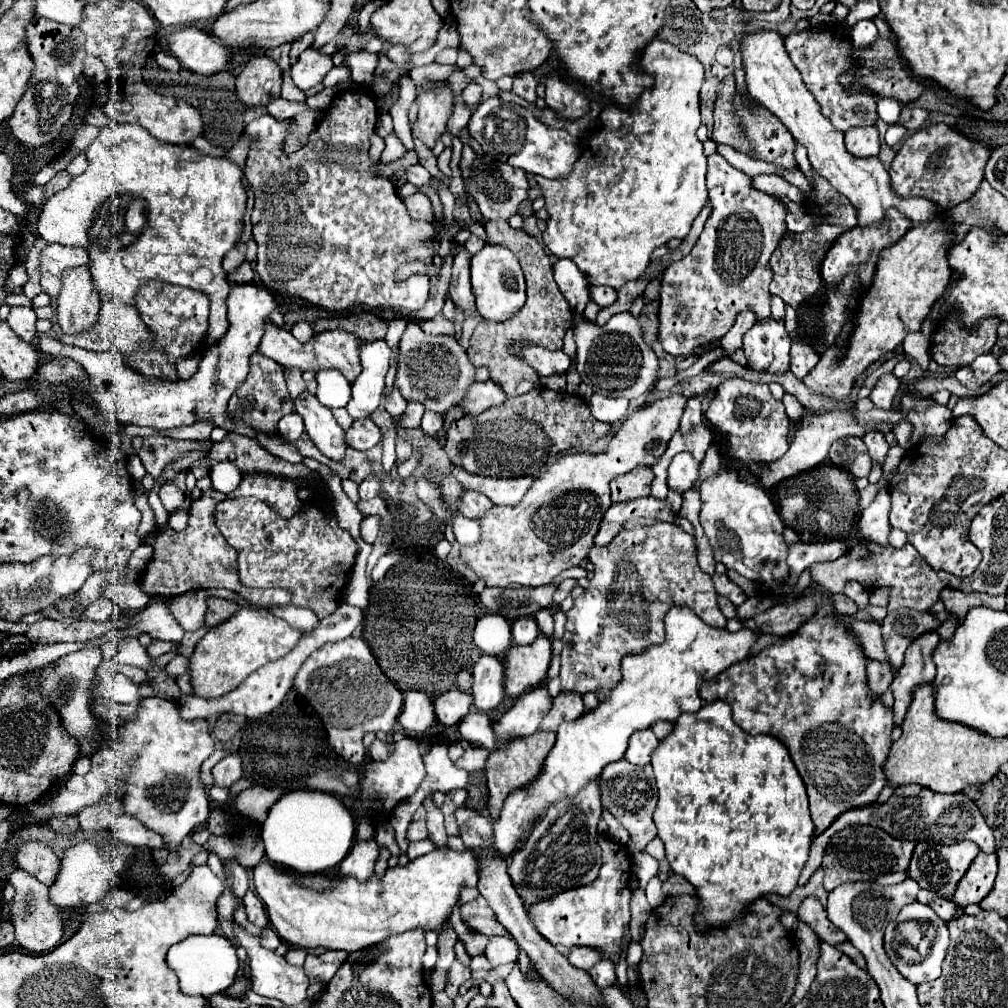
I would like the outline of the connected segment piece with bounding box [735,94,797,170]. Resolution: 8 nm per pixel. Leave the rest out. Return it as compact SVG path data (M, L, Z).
M735 94L735 104L737 104L737 118L741 122L741 130L755 146L757 158L777 164L781 168L795 170L797 166L793 156L795 140L789 134L789 130L759 104L755 104L755 112L749 112L739 94Z

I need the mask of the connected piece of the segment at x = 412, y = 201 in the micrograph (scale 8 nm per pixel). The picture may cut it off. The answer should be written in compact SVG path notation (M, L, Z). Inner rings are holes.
M415 192L413 196L403 198L403 204L405 204L405 208L407 208L407 214L409 214L413 220L431 220L431 218L433 218L431 200L429 200L425 194Z

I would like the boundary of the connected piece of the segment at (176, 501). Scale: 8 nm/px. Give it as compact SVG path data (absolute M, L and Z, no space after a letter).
M167 482L167 484L163 484L159 488L159 498L161 498L161 502L163 502L167 512L177 510L185 502L185 494L175 484L171 484L171 482Z

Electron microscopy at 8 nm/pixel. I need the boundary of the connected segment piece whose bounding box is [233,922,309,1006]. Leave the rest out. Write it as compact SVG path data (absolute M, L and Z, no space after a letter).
M237 922L233 924L233 936L235 936L235 946L245 948L245 952L247 952L247 960L249 960L247 978L251 980L251 986L253 986L253 990L257 994L261 994L265 998L275 998L275 1000L283 1002L285 1006L301 1004L301 1002L307 1000L307 984L309 984L309 980L307 980L303 968L291 966L291 964L287 964L287 960L283 956L275 954L269 948L263 948L259 938L249 934L249 932L243 932Z

